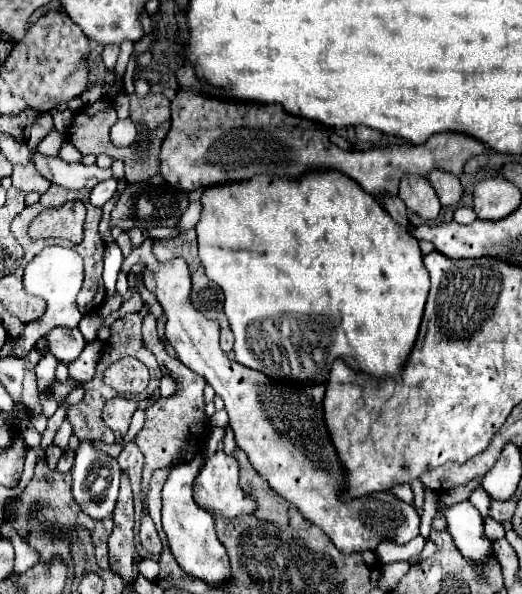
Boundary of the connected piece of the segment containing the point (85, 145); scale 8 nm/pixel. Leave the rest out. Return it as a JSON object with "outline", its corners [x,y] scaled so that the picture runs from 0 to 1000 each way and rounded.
{"outline":[[[180,172],[165,178],[134,209],[134,239],[153,259],[207,259],[218,269],[234,269],[241,283],[253,283],[261,273],[261,242],[245,249],[226,249],[211,236],[211,215],[222,205],[222,185],[211,172]]]}

